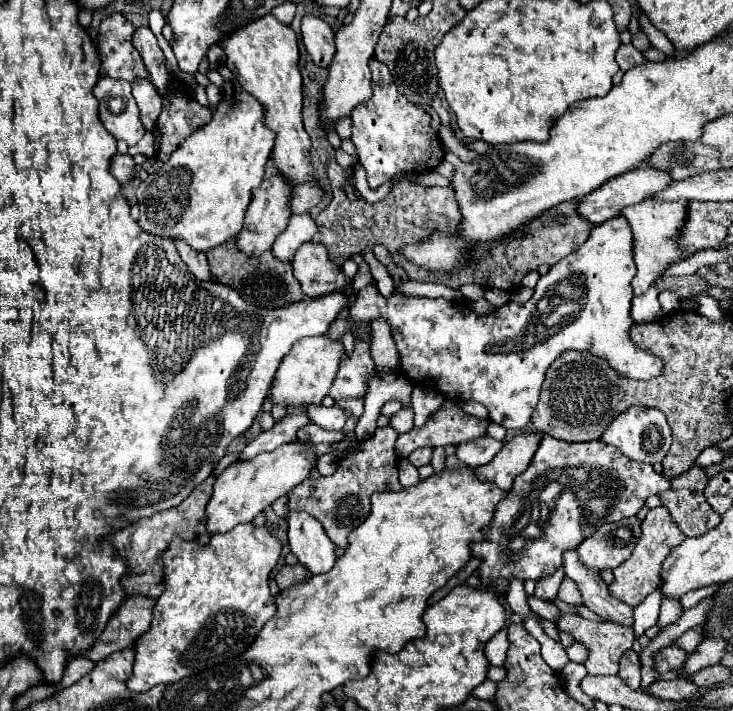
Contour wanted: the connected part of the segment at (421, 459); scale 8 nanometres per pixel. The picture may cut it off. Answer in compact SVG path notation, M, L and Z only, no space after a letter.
M419 448L419 450L415 450L415 452L411 452L411 454L407 456L407 460L409 460L415 468L425 466L425 464L429 464L429 460L431 460L431 448Z

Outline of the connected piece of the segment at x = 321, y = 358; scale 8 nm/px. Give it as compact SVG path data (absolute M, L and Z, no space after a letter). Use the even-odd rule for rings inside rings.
M317 336L317 338L303 338L293 344L291 352L283 358L273 386L271 386L271 398L273 402L281 402L287 406L309 406L309 404L321 404L321 400L329 394L329 388L337 376L341 356L345 354L345 346L341 340L331 340L329 336Z

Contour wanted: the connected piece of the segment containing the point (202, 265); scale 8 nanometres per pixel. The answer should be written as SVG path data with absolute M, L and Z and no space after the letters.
M171 240L179 252L179 256L183 258L183 262L189 266L191 274L201 278L201 280L215 280L211 276L211 270L209 270L209 264L207 264L207 258L205 258L205 252L195 252L187 242L183 240Z

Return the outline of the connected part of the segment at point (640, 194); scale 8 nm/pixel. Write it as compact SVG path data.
M641 166L641 168L635 168L631 172L625 172L623 176L617 176L613 180L609 180L607 184L603 184L603 188L597 188L595 192L591 192L589 196L585 196L579 204L579 212L583 218L587 218L589 222L593 224L603 224L605 220L611 220L615 216L619 216L619 212L627 206L633 206L633 204L641 204L645 202L647 198L651 198L653 194L661 192L663 188L667 188L671 182L675 182L671 178L669 172L665 170L659 170L659 168L653 168L653 166Z

